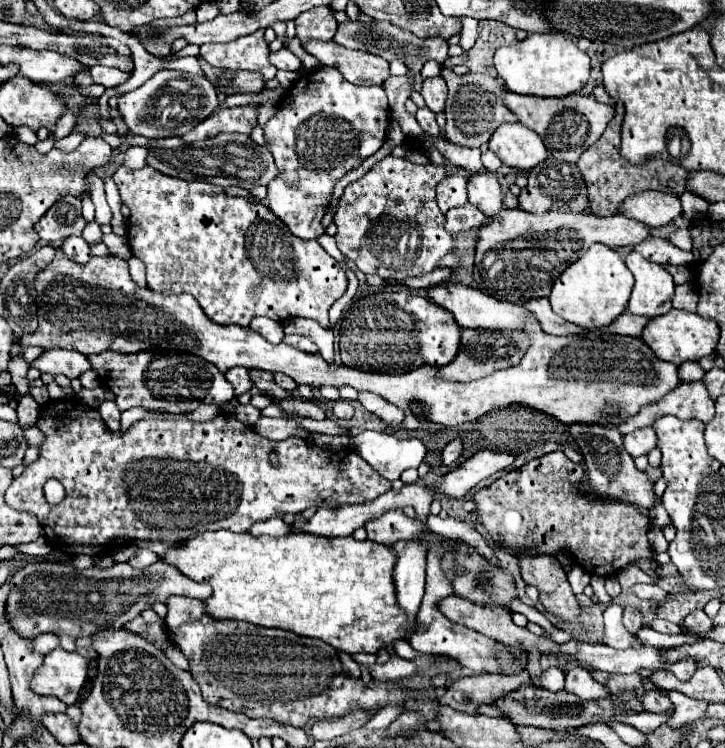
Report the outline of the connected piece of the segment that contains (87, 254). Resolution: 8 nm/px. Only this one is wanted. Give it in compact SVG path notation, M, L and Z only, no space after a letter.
M81 236L67 238L67 240L61 244L61 248L63 248L63 252L65 252L71 260L75 260L75 262L79 262L79 264L87 264L87 262L91 260L91 256L93 256L89 244L87 244Z

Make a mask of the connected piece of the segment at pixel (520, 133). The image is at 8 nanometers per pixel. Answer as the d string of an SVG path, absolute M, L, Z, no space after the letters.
M519 122L501 124L489 140L489 150L515 170L531 170L547 158L547 148L539 134Z

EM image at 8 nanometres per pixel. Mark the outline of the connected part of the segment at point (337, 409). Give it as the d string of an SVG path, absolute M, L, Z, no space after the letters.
M335 400L331 406L331 412L335 418L351 418L355 414L351 400Z

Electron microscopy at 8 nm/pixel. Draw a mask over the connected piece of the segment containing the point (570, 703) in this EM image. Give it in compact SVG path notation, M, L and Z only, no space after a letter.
M525 684L521 688L517 688L515 692L509 692L503 698L497 698L493 702L495 708L499 708L499 712L503 714L505 720L511 720L517 726L537 726L537 728L579 728L591 722L609 722L613 720L613 712L615 710L627 710L627 708L619 708L613 706L609 700L593 700L593 702L585 702L581 698L575 698L573 694L567 694L565 690L561 692L549 692L545 688L537 688L533 684Z

